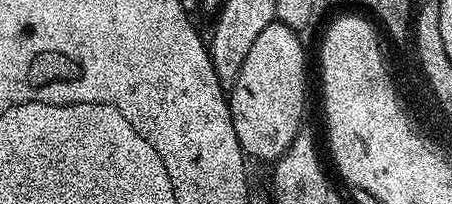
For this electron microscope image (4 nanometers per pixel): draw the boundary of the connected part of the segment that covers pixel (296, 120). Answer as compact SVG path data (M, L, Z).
M274 20L255 39L243 62L239 74L234 77L232 89L228 91L227 101L231 112L231 124L235 124L235 136L239 136L241 151L250 159L272 164L291 148L295 136L302 133L301 121L305 118L305 50L301 47L298 31L284 23Z

